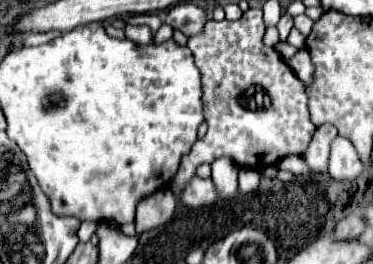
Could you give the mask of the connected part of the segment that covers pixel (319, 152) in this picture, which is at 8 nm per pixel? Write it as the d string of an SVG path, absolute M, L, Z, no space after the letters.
M321 125L311 139L307 151L303 153L303 159L315 173L325 173L327 171L327 159L329 159L329 147L331 141L337 137L337 129L333 125Z

